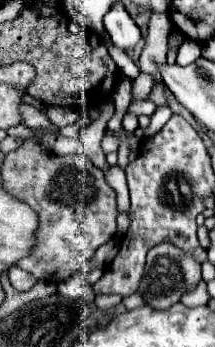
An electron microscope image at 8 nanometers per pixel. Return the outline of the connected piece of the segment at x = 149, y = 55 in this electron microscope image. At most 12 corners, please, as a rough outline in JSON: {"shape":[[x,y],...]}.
{"shape":[[152,16],[140,54],[140,72],[162,82],[158,68],[166,62],[168,16]]}

